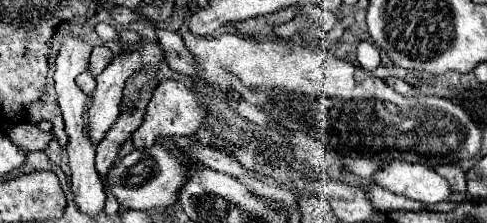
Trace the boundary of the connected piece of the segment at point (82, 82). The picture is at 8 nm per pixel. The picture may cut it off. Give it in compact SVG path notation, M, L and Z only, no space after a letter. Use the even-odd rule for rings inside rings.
M87 67L81 75L77 75L77 79L75 79L75 83L77 84L77 87L85 93L85 95L89 95L89 93L93 93L93 89L95 89L95 75L91 73L91 69Z

